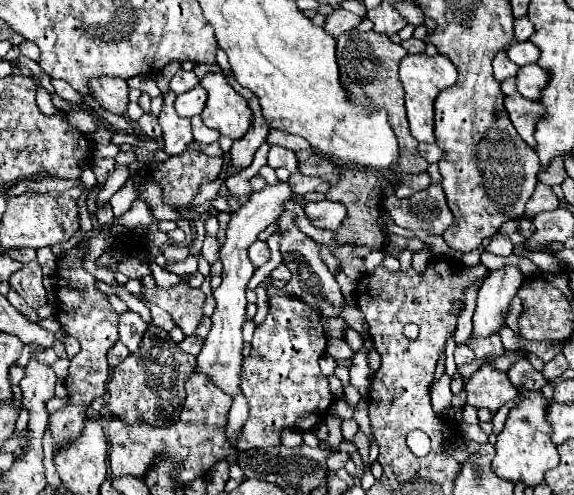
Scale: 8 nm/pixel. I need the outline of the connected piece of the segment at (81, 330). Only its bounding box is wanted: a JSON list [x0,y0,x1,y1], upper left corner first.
[49,244,119,448]

